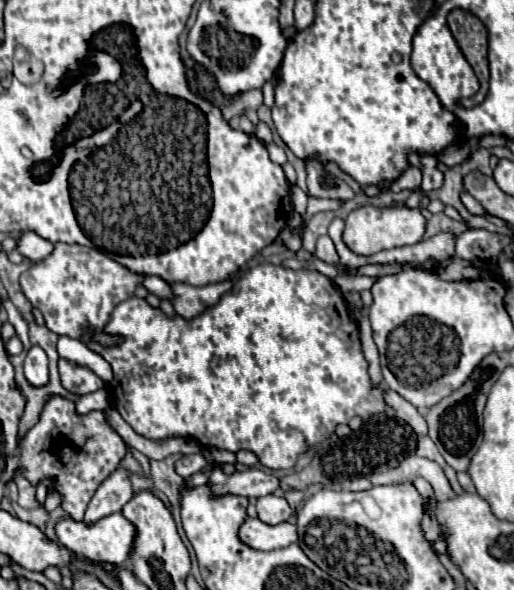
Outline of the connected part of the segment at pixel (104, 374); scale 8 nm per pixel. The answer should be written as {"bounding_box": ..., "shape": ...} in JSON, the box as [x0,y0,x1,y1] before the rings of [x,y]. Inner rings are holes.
{"bounding_box":[58,336,112,382],"shape":[[[62,336],[58,340],[58,354],[60,358],[68,360],[70,364],[76,366],[84,366],[90,368],[98,378],[102,378],[104,382],[112,380],[112,370],[110,364],[96,352],[92,352],[82,340],[74,340],[74,338],[66,338]]]}

